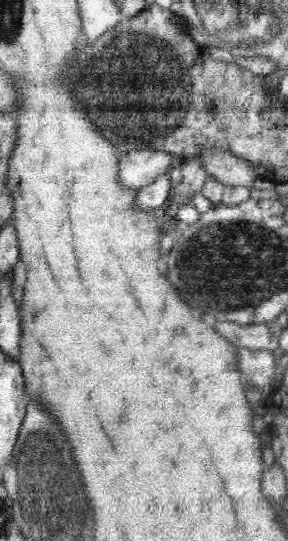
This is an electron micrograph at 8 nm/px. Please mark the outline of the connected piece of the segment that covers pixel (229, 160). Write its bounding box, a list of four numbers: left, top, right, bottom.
[195,149,258,187]

